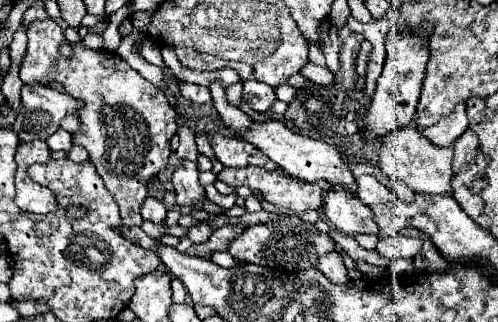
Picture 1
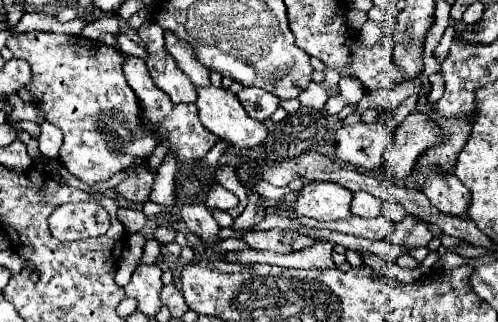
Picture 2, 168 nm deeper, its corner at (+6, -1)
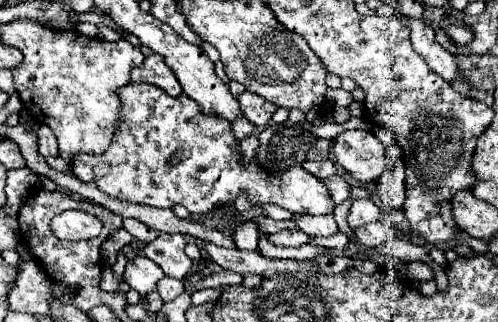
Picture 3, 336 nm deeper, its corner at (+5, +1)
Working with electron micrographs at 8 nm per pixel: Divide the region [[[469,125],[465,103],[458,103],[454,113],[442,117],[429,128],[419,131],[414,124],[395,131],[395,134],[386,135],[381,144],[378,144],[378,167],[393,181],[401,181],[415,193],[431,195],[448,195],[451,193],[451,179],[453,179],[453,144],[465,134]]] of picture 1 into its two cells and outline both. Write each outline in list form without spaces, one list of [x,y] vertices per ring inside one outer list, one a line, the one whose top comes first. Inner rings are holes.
[[[458,103],[454,113],[448,117],[442,117],[429,128],[419,131],[428,142],[439,147],[453,147],[456,140],[465,134],[469,125],[465,103]]]
[[[414,124],[395,131],[395,134],[386,135],[381,144],[378,144],[378,167],[393,181],[401,181],[415,193],[431,195],[448,195],[451,193],[451,179],[453,179],[453,147],[434,146],[419,133]]]

